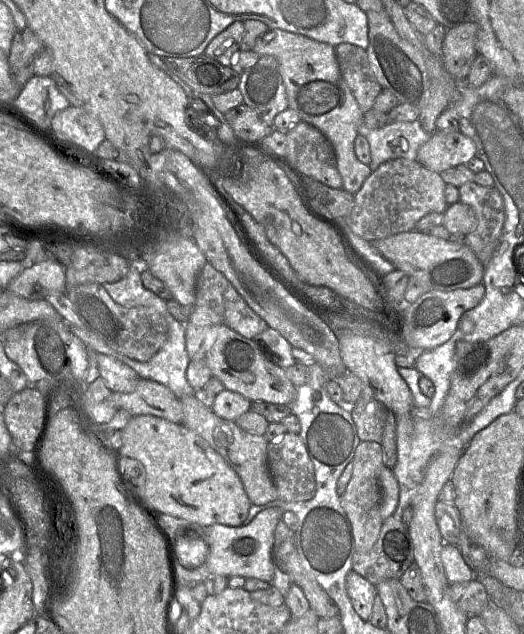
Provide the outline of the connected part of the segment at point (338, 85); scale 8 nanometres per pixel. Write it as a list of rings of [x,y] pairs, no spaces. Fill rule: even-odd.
[[[268,29],[258,37],[253,51],[259,56],[271,55],[277,59],[288,108],[296,111],[301,121],[313,125],[327,137],[335,150],[342,188],[355,195],[372,171],[359,161],[354,151],[355,138],[364,113],[341,75],[335,47],[298,33]]]

